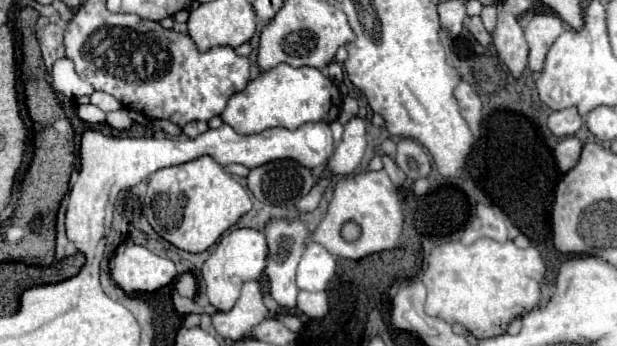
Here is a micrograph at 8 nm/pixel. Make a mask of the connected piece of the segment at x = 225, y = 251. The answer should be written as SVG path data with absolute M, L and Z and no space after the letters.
M234 228L230 232L226 232L220 238L220 242L216 244L210 258L202 266L208 302L218 312L230 312L234 308L238 296L240 296L242 284L248 280L258 280L262 276L264 266L266 266L266 254L268 254L268 250L266 250L266 238L264 238L262 230Z

